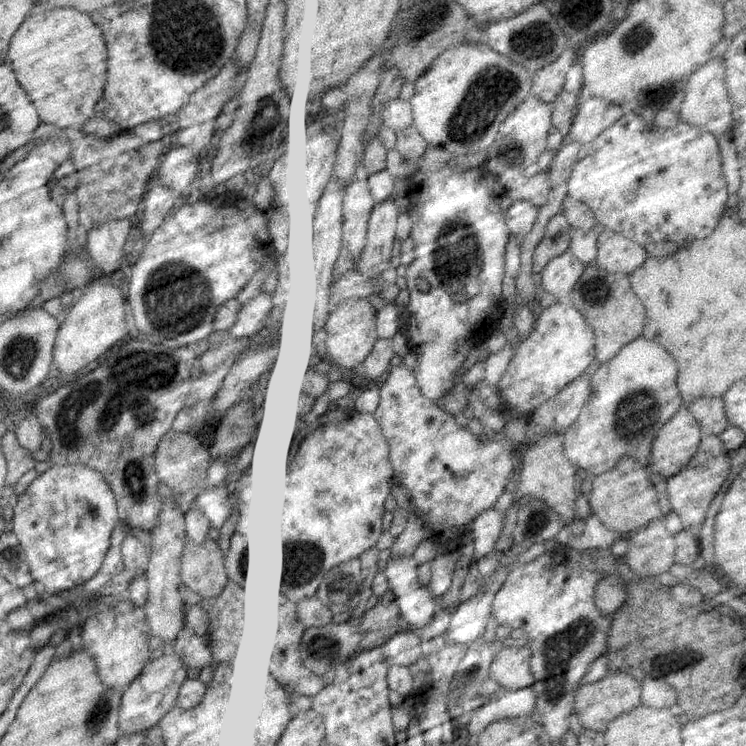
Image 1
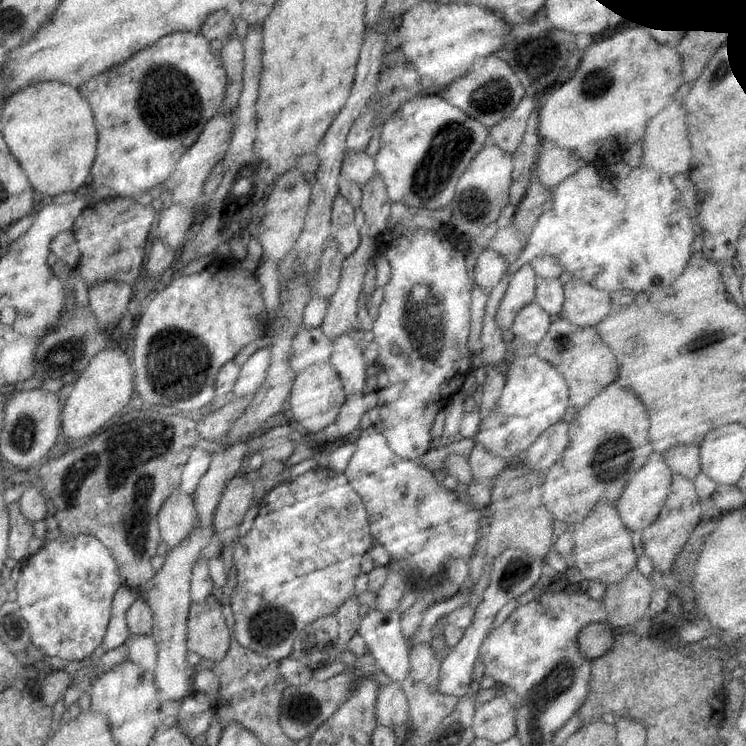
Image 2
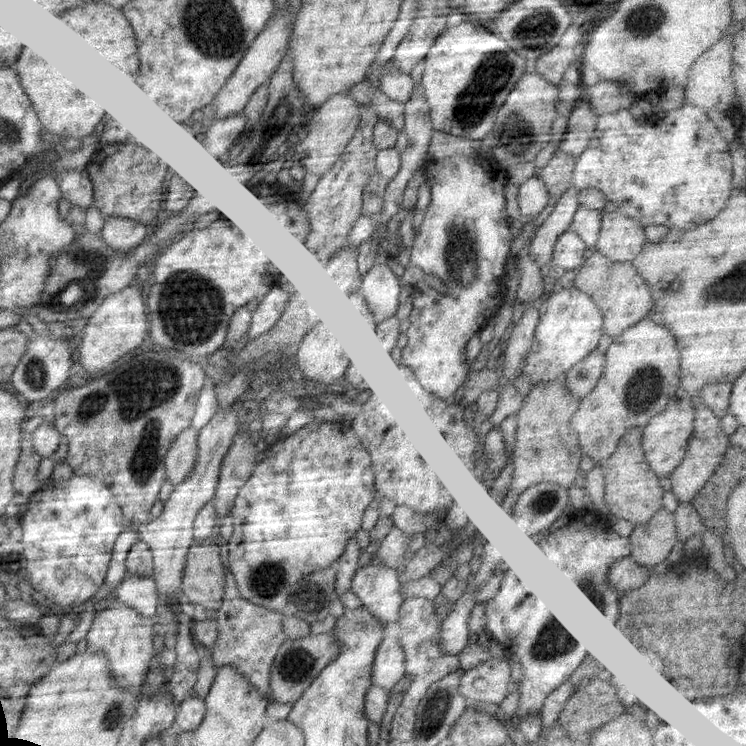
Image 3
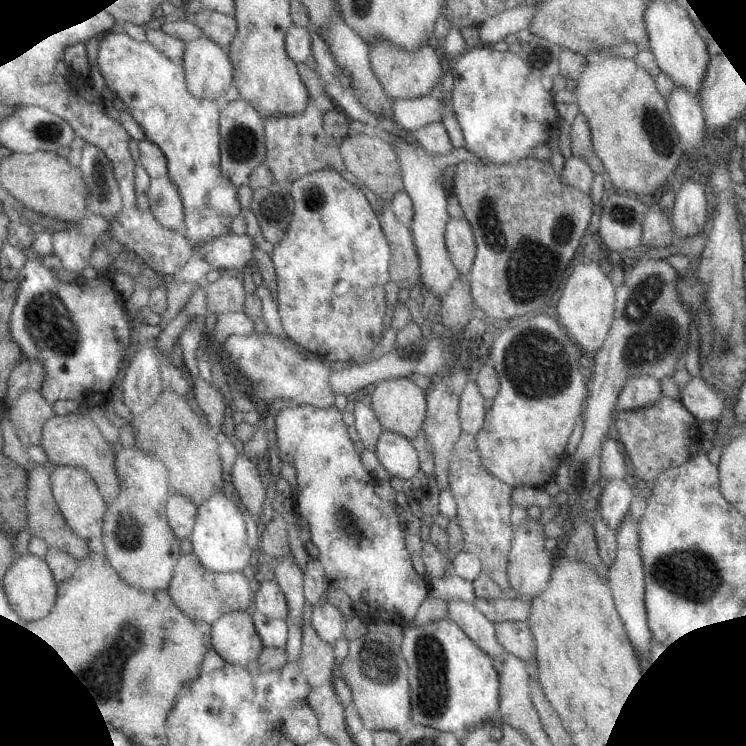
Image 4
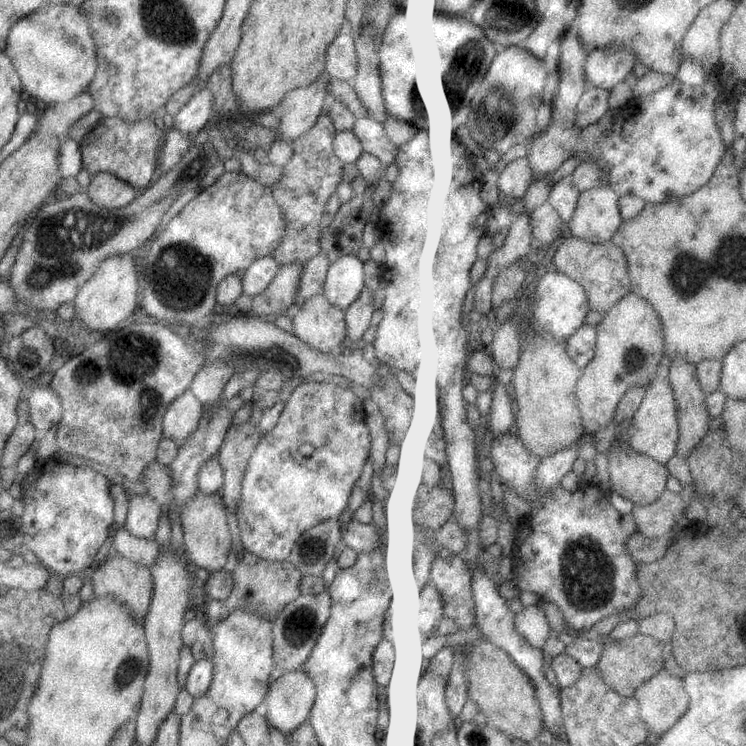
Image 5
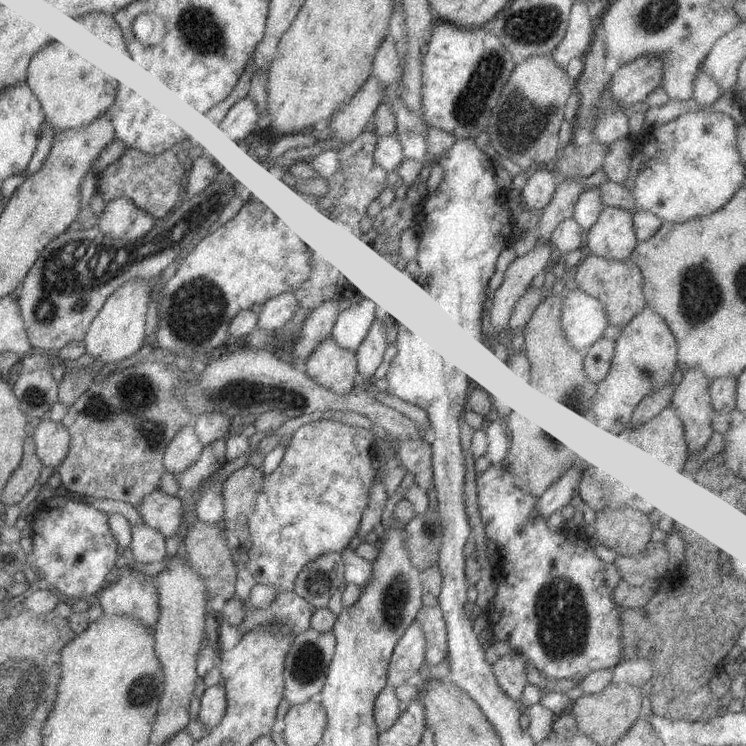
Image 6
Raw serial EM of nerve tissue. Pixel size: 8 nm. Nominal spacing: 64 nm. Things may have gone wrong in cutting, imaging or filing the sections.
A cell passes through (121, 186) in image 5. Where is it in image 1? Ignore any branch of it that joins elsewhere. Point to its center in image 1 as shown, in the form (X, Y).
(105, 243)

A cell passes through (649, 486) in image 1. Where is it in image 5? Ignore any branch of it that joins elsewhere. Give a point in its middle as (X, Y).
(634, 476)

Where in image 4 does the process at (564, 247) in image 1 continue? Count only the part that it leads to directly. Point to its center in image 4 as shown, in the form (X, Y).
(288, 575)

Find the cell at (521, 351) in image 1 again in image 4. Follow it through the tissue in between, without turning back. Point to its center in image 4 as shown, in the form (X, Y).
(218, 540)

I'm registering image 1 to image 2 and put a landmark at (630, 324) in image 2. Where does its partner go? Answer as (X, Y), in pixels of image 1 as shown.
(662, 275)

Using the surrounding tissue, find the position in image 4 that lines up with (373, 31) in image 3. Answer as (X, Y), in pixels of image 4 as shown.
(554, 661)

